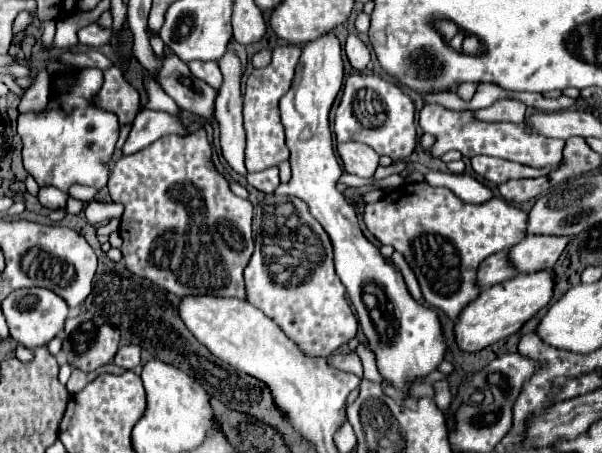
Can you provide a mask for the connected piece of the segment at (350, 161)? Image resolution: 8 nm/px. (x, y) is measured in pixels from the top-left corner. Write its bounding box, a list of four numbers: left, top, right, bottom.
[338,141,380,177]

